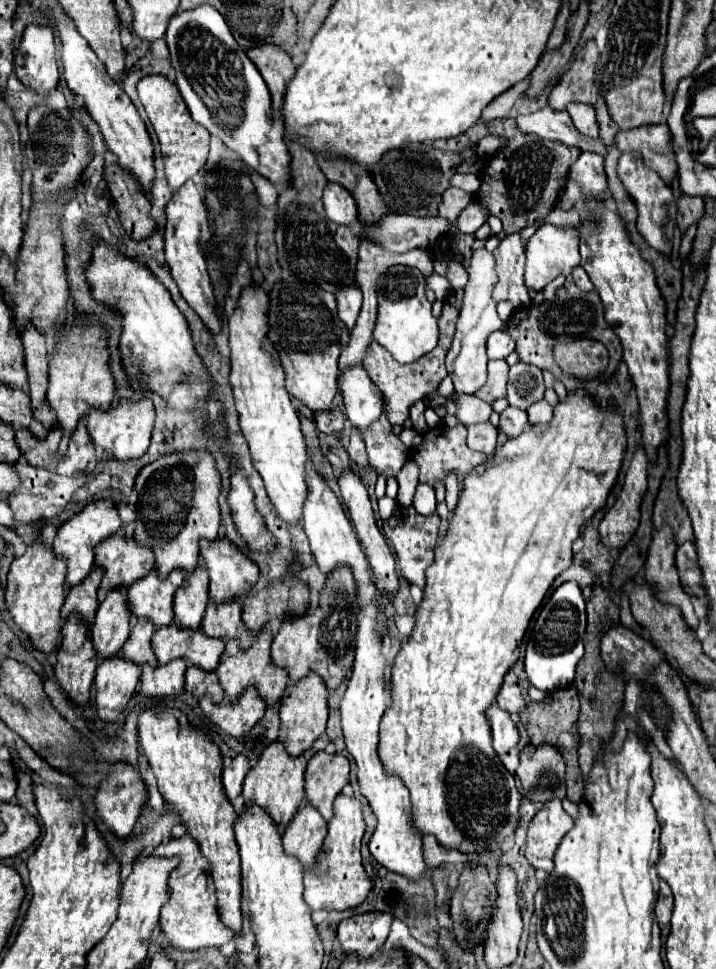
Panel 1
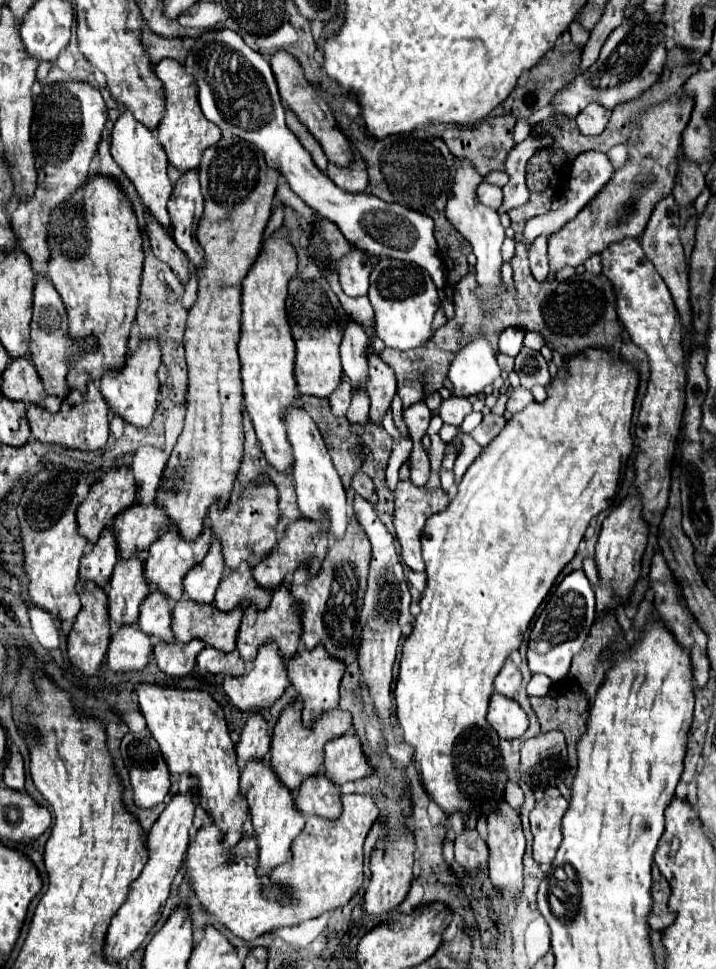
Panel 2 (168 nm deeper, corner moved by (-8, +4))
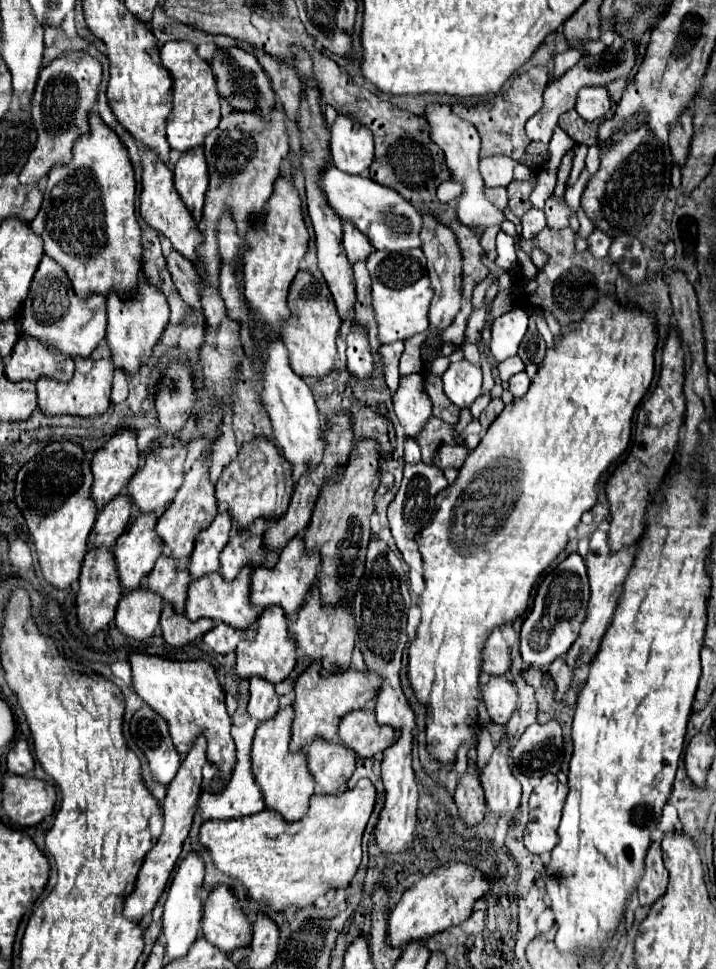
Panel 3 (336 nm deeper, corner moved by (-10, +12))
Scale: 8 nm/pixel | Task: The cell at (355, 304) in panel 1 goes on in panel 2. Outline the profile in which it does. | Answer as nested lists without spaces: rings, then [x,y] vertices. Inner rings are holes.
[[[353,248],[347,256],[341,258],[337,270],[339,270],[341,288],[347,296],[351,296],[351,298],[367,296],[371,264],[369,264],[369,256],[365,252]]]

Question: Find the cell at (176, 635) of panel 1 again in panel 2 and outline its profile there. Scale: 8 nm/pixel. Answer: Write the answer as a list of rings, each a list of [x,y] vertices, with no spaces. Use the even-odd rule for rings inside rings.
[[[179,600],[173,608],[171,630],[175,642],[201,640],[221,652],[235,650],[235,638],[241,624],[243,610],[233,610],[229,614],[219,614],[217,608],[199,606],[191,600]]]

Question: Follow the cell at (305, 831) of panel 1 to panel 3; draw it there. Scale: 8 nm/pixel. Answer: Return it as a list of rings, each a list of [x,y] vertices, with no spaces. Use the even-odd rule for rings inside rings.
[[[315,738],[315,742],[307,748],[307,764],[317,782],[317,786],[325,794],[335,794],[353,774],[357,758],[339,742],[323,742],[323,738]]]

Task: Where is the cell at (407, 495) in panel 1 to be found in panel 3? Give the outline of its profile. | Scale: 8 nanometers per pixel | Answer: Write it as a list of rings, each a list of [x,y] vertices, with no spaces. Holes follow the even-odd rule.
[[[421,374],[399,376],[399,388],[393,394],[395,414],[407,434],[417,434],[423,430],[423,424],[431,418],[431,400],[423,390]]]

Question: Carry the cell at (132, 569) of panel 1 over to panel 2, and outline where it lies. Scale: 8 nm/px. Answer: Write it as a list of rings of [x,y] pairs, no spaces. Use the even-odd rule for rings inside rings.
[[[155,502],[149,506],[135,504],[115,516],[113,532],[117,538],[121,560],[145,554],[149,546],[167,532],[167,528],[169,518],[165,516],[165,510],[159,508]]]

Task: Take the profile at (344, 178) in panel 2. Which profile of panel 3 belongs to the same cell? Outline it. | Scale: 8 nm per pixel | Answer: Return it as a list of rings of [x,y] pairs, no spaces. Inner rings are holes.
[[[339,112],[331,126],[333,164],[347,174],[363,174],[373,162],[371,130],[351,114]]]

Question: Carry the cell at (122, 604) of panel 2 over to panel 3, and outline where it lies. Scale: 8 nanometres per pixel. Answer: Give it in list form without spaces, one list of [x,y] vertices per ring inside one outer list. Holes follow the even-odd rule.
[[[135,514],[133,520],[127,524],[125,532],[117,538],[117,542],[113,546],[119,578],[121,578],[121,584],[125,590],[139,588],[141,582],[145,580],[145,576],[153,570],[155,560],[163,554],[163,542],[159,542],[159,538],[155,534],[155,522],[157,522],[155,514]]]

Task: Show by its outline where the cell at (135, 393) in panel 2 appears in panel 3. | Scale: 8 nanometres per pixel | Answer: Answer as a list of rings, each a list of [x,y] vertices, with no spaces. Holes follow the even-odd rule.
[[[143,274],[143,278],[139,278],[139,290],[135,290],[135,298],[131,298],[131,302],[123,302],[119,294],[111,294],[111,298],[107,298],[107,320],[109,322],[107,322],[105,340],[111,348],[113,364],[115,368],[121,368],[127,374],[133,374],[139,370],[139,364],[149,360],[153,346],[163,334],[169,322],[169,304],[161,288],[157,288],[155,284],[149,284],[149,280]]]

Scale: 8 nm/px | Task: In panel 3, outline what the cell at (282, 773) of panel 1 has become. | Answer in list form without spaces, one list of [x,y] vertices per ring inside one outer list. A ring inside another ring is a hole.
[[[311,662],[309,668],[297,678],[295,682],[295,718],[293,718],[293,738],[291,738],[291,750],[307,750],[313,738],[323,736],[327,740],[339,740],[337,728],[341,718],[351,712],[365,708],[367,702],[375,698],[375,686],[379,686],[379,678],[375,674],[367,674],[365,670],[347,668],[343,674],[331,674],[331,678],[323,678],[319,674],[319,662]]]

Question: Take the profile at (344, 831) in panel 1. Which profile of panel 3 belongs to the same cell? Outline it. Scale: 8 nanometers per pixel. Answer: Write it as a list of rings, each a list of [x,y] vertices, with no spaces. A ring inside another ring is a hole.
[[[363,778],[341,794],[313,794],[303,820],[283,822],[275,810],[263,810],[237,820],[207,820],[199,838],[219,872],[239,880],[249,900],[265,902],[273,910],[287,910],[291,904],[303,908],[329,888],[351,882],[361,864],[361,836],[373,804],[375,786]]]

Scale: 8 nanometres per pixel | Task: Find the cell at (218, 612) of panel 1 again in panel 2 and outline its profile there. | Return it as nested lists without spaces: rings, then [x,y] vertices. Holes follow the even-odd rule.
[[[241,564],[237,570],[227,572],[215,594],[215,608],[219,612],[231,612],[235,608],[245,610],[247,606],[265,610],[269,602],[271,602],[271,592],[255,584],[251,568],[247,564]]]

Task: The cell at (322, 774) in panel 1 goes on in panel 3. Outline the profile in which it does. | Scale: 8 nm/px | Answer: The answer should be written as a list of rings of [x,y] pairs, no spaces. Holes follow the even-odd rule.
[[[351,710],[339,724],[339,738],[359,758],[369,758],[395,744],[399,730],[379,726],[375,722],[375,710]]]

